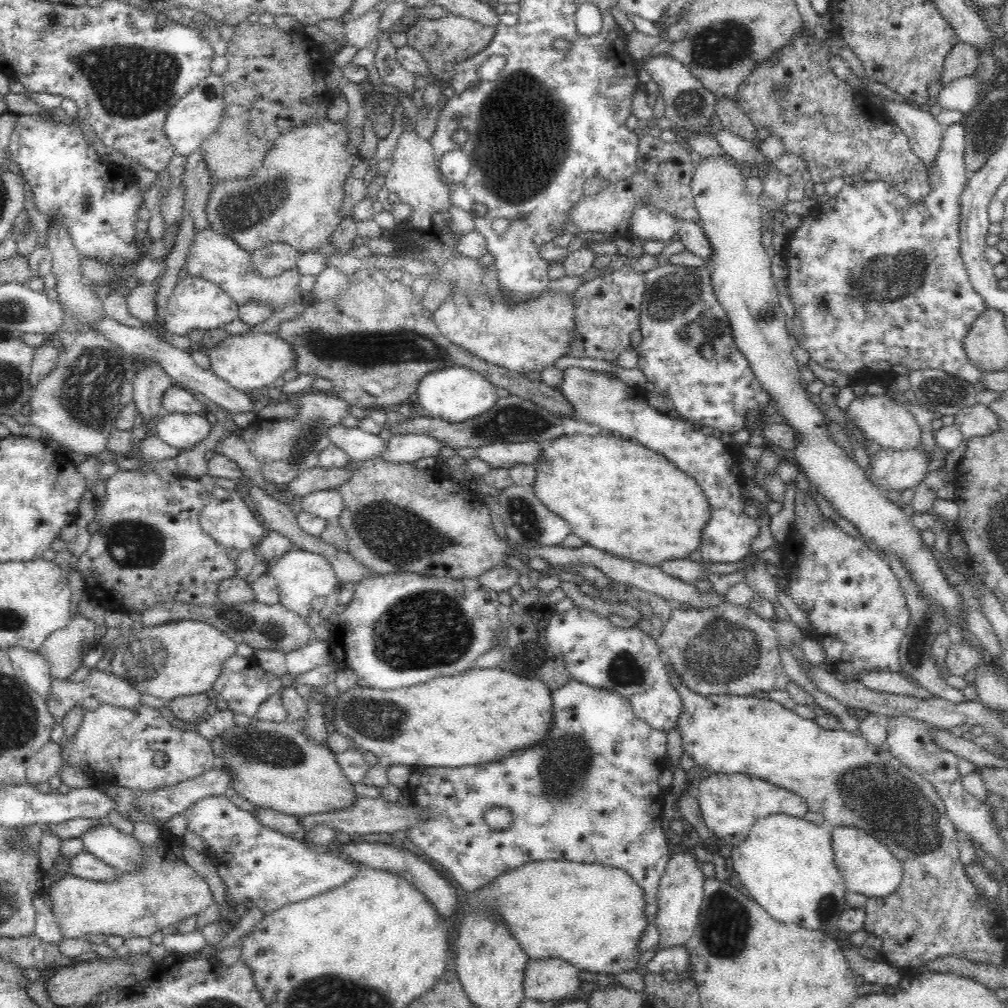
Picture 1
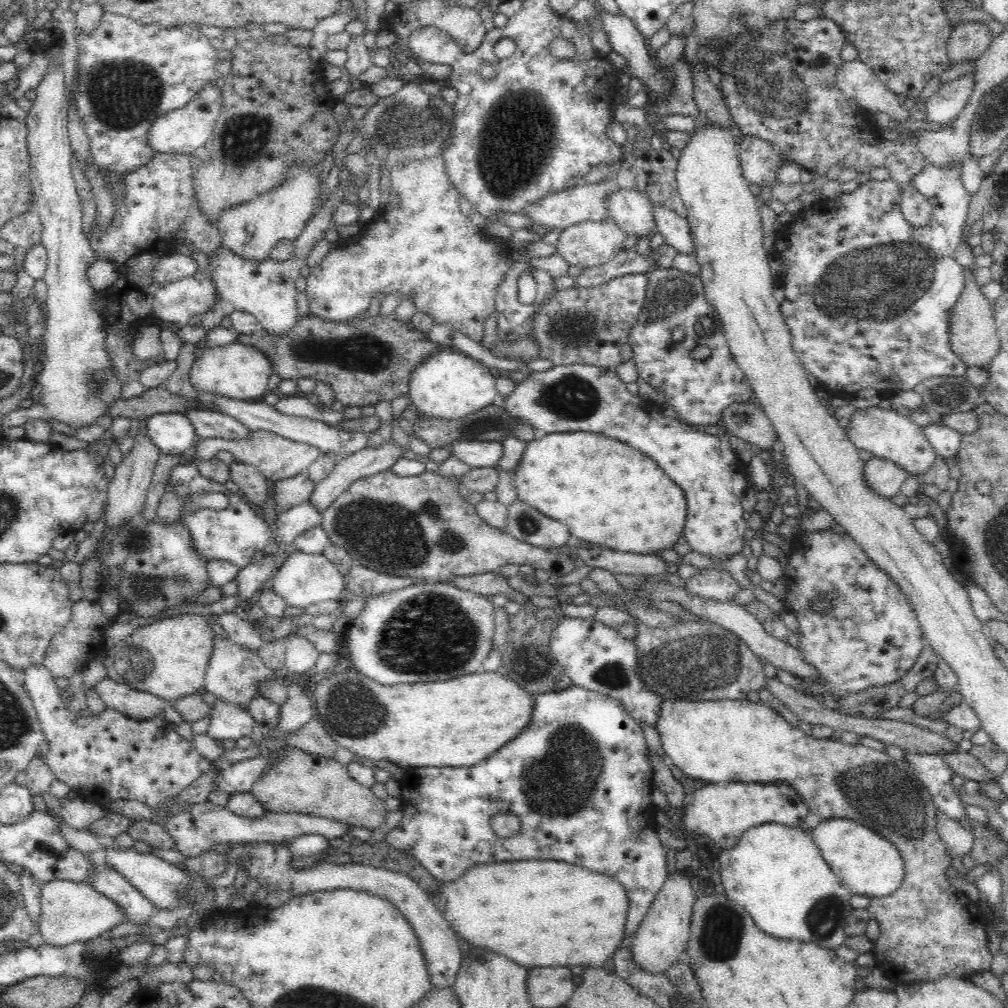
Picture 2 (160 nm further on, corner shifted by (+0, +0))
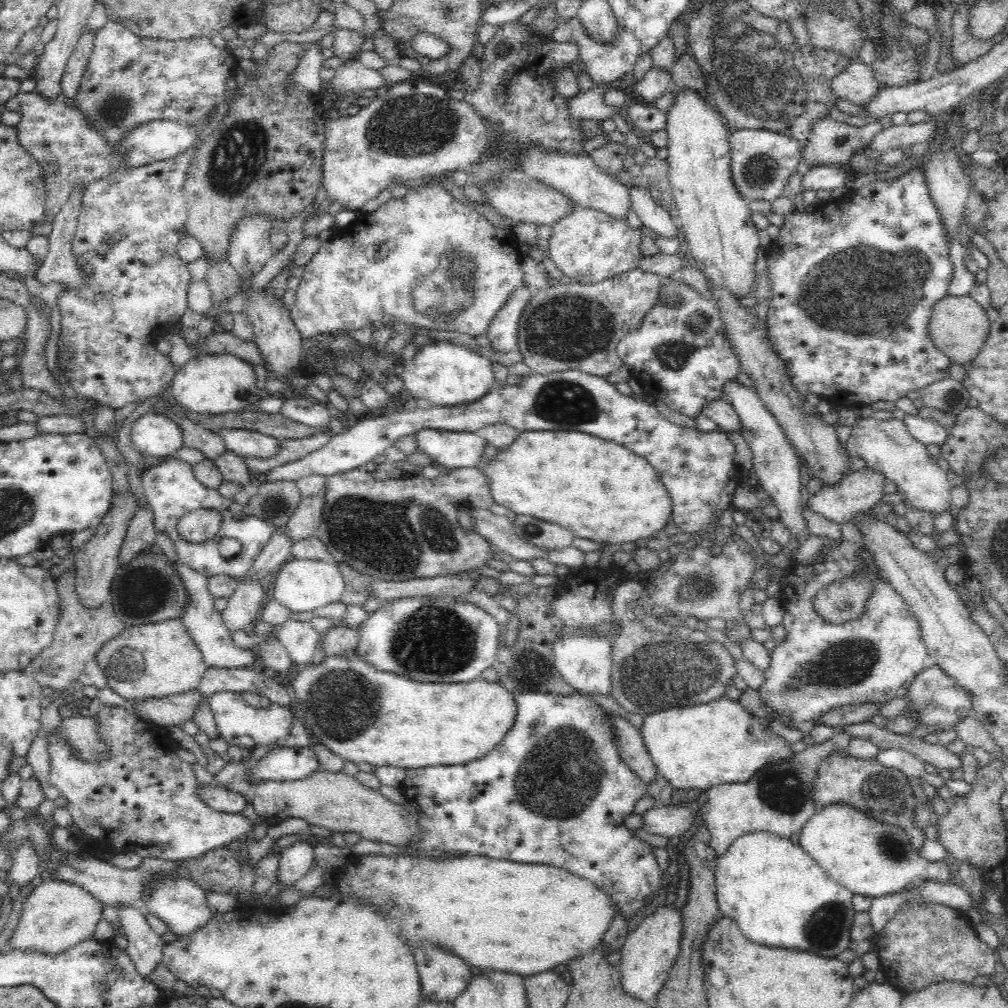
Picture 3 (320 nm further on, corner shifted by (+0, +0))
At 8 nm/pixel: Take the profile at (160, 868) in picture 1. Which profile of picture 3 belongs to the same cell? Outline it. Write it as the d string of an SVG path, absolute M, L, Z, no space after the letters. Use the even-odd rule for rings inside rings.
M44 879L24 897L21 916L8 940L8 950L58 954L79 942L92 939L92 932L102 914L102 905L77 884L60 879Z

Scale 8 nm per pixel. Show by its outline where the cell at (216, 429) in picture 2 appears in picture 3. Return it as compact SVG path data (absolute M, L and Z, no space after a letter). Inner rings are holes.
M246 429L221 430L219 435L224 439L225 447L238 456L250 458L272 458L279 451L279 440L258 431Z

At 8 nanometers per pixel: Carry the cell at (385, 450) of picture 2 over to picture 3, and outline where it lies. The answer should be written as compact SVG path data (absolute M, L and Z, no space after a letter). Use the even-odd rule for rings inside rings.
M322 493L301 499L296 510L280 526L292 544L316 534L322 520L322 506L324 506Z

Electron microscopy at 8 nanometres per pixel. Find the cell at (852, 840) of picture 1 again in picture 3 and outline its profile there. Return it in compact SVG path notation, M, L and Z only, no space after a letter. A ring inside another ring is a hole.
M841 802L818 807L817 812L804 822L799 832L799 845L832 880L845 886L854 894L870 896L873 899L898 892L919 879L929 878L930 880L947 883L950 878L955 876L953 866L944 860L932 863L922 858L919 851L913 848L908 833L903 828L880 822L869 814Z

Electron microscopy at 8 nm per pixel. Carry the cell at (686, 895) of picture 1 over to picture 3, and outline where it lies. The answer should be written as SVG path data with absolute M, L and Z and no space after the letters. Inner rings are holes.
M660 906L652 915L644 917L635 930L629 932L618 964L620 983L624 993L649 1004L662 990L670 974L672 964L680 952L682 915L678 908Z

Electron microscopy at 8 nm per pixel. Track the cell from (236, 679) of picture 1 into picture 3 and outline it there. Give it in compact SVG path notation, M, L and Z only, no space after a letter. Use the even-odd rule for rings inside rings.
M178 560L170 561L170 563L174 565L178 577L182 579L182 584L187 593L187 602L183 609L181 622L187 634L194 641L194 645L200 650L204 663L208 667L219 668L242 669L244 666L256 667L259 664L257 650L240 649L234 646L231 633L224 625L221 613L214 607L215 599L209 594L209 578Z

